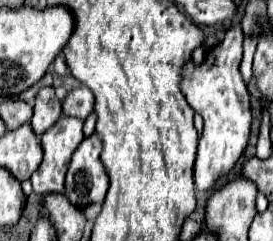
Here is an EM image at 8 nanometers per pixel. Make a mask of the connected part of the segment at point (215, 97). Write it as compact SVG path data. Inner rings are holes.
M233 21L223 41L219 41L213 49L205 53L205 61L201 65L195 65L195 61L187 61L181 69L181 93L187 99L187 103L195 109L195 113L199 113L205 121L193 167L195 187L201 193L213 189L215 181L233 169L237 159L245 153L245 147L251 137L251 99L237 71L241 53L243 31L239 21Z

